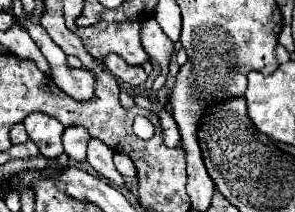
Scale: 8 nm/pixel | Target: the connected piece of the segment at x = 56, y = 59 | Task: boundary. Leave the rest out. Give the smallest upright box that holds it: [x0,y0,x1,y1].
[19,19,95,101]

